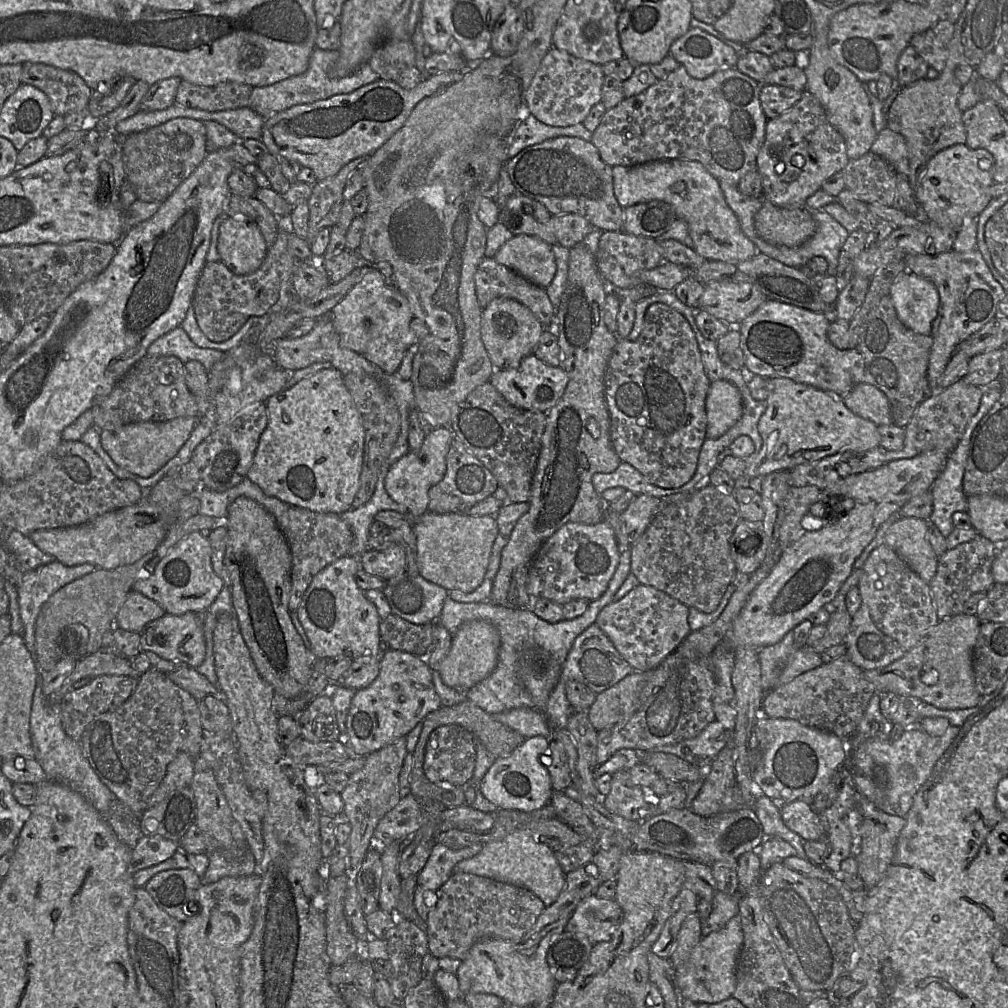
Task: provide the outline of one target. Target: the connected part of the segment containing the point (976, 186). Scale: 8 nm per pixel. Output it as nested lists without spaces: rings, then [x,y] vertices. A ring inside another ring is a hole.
[[[956,144],[941,150],[930,159],[921,180],[914,188],[919,213],[921,212],[925,219],[941,227],[959,230],[966,219],[978,217],[993,199],[990,187],[994,184],[994,168],[995,159],[985,149],[970,149],[966,144]]]

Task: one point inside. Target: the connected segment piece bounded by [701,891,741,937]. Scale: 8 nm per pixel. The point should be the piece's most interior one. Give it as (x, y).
(724, 907)

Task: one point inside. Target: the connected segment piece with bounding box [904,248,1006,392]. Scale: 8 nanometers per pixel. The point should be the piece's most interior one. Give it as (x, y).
(968, 294)

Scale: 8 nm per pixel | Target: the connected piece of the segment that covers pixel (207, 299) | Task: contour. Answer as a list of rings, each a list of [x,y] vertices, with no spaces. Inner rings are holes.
[[[281,227],[276,241],[268,248],[260,267],[251,274],[236,275],[219,260],[206,262],[197,281],[192,305],[198,326],[213,342],[224,342],[235,335],[250,317],[264,316],[278,301],[283,285],[291,282],[294,257],[289,251],[289,229]]]

